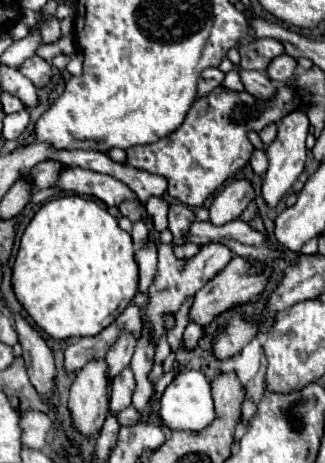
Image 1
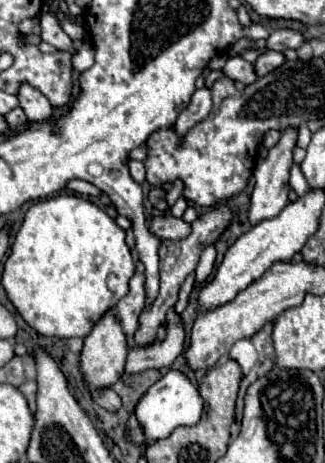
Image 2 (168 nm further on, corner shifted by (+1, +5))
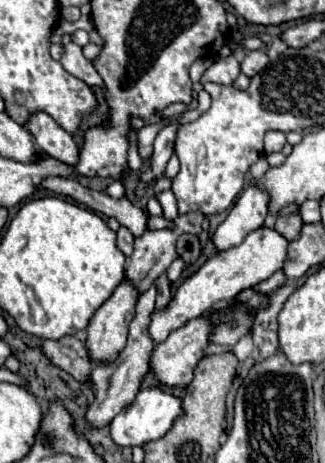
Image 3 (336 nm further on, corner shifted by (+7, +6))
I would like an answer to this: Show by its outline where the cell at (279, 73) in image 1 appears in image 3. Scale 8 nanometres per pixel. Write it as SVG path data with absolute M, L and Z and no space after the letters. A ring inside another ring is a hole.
M257 50L257 52L247 52L241 60L241 72L249 78L253 78L257 72L261 72L265 66L267 66L269 58L263 50Z

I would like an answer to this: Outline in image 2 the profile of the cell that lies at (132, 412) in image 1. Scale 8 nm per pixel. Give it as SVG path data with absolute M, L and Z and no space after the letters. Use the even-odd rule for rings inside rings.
M105 387L105 389L101 389L99 393L97 393L97 399L95 399L101 407L105 407L105 409L109 409L109 411L117 411L119 407L121 407L121 399L119 399L119 395L111 389L111 387Z

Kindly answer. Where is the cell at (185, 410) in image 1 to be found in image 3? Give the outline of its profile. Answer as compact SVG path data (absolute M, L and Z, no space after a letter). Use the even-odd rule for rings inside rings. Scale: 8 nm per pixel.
M157 386L143 388L135 396L133 404L129 404L129 408L123 408L111 420L111 436L113 436L115 444L119 444L119 446L143 446L149 440L161 438L173 426L177 416L183 416L181 398L177 398L169 392L165 392L163 388L157 388Z

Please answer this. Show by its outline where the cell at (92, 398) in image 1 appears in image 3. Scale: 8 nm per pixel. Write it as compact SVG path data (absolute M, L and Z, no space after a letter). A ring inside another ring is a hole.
M123 280L113 296L101 304L87 326L85 348L89 348L89 360L101 364L101 360L113 360L121 348L125 348L127 328L135 314L137 290Z

